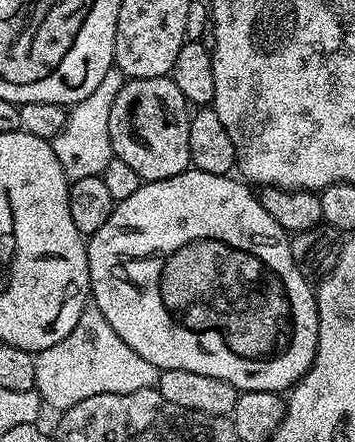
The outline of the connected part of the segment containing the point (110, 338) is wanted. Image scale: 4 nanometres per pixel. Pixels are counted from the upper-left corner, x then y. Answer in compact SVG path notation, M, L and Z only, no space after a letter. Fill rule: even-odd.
M90 304L84 312L80 312L80 320L76 320L76 328L60 340L60 344L52 344L52 348L44 348L34 354L36 364L36 380L34 390L54 412L72 408L72 404L80 404L80 400L88 400L88 396L100 396L100 392L140 392L153 390L158 384L160 371L144 356L132 352L120 336L104 320L104 312Z

